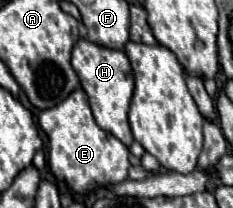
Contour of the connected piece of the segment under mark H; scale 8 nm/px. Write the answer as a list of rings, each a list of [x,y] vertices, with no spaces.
[[[80,38],[72,50],[72,66],[82,82],[82,88],[88,94],[90,108],[94,112],[98,126],[102,130],[114,134],[126,146],[130,146],[134,142],[134,138],[132,138],[132,130],[128,124],[128,110],[130,110],[132,92],[134,92],[134,72],[132,72],[126,52],[112,50],[112,48],[94,44],[86,38]]]

